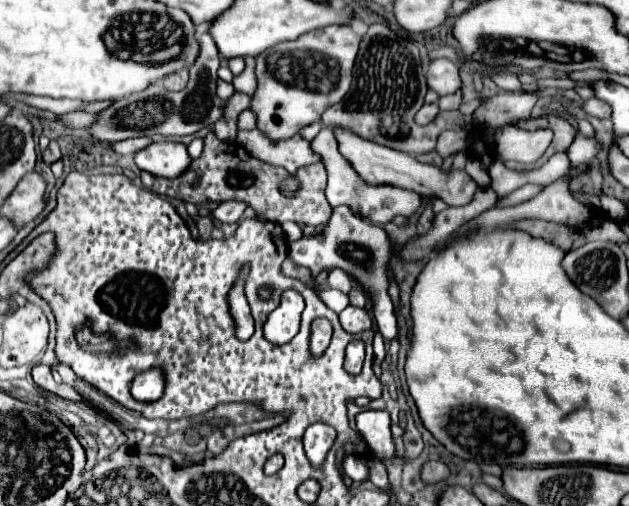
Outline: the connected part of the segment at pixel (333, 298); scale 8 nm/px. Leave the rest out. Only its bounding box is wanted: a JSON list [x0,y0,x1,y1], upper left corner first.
[320,289,348,313]

